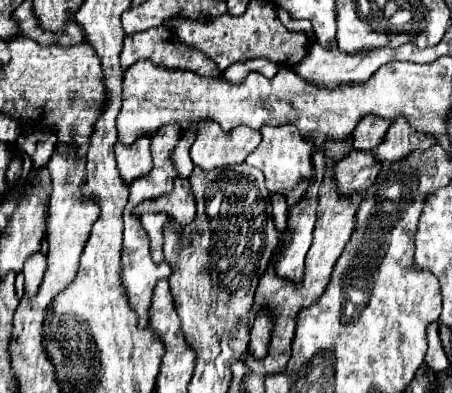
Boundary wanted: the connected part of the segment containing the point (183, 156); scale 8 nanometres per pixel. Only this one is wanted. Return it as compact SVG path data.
M191 127L183 135L183 139L179 141L179 145L177 145L175 153L173 153L173 163L175 163L175 167L177 167L177 171L179 171L179 175L183 179L187 179L191 175L191 171L193 171L193 161L189 159L189 147L193 145L195 135L197 135L197 127Z

